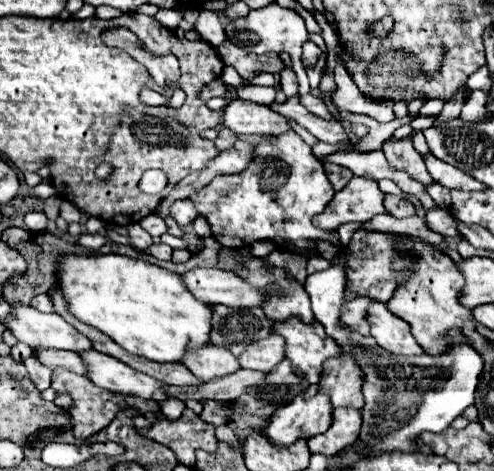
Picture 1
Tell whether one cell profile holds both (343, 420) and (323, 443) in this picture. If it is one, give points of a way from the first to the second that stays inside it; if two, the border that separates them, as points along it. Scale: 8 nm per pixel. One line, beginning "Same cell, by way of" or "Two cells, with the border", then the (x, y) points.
Same cell, by way of (331, 434)

